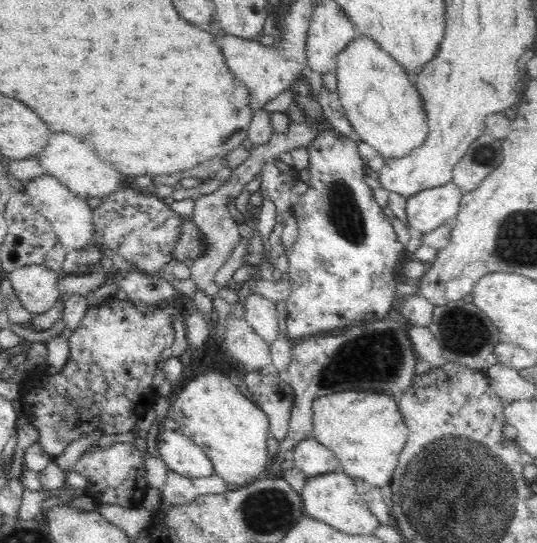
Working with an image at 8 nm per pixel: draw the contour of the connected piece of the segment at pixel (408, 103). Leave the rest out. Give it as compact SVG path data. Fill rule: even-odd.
M356 37L337 55L337 92L361 141L388 159L409 155L427 138L428 117L412 76L370 37Z

